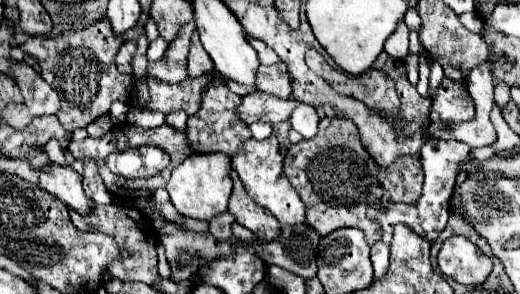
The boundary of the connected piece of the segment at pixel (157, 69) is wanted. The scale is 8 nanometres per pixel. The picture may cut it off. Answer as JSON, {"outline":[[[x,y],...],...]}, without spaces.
{"outline":[[[189,22],[185,26],[181,26],[177,38],[169,44],[165,56],[157,62],[149,62],[147,66],[147,74],[151,78],[157,80],[165,80],[165,82],[181,82],[185,80],[185,62],[187,62],[187,54],[189,54],[189,38],[191,32],[195,30],[195,24]]]}

